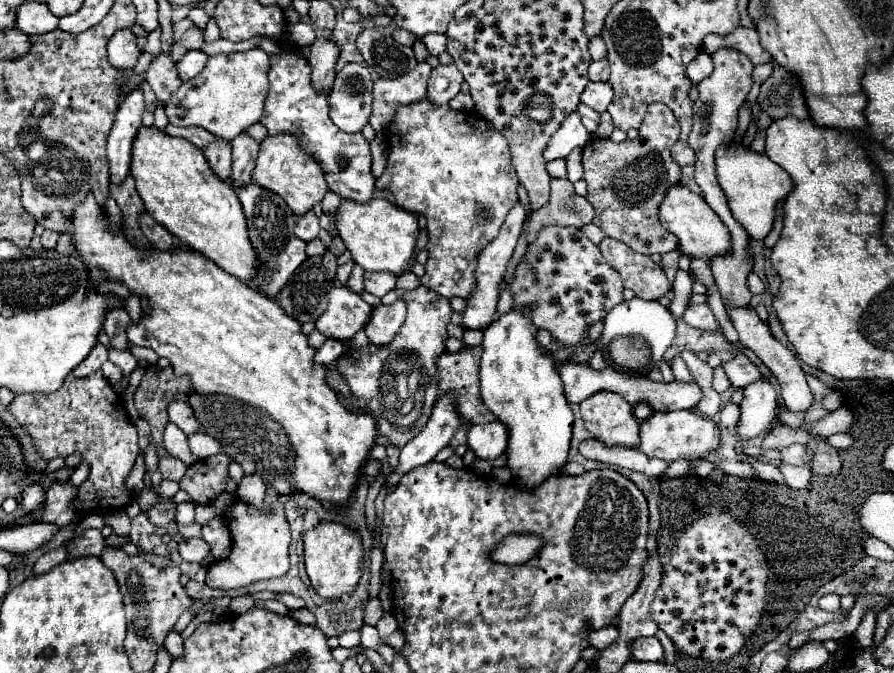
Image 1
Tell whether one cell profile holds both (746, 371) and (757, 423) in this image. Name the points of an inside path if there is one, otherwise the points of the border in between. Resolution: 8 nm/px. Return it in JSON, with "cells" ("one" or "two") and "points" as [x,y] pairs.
{"cells":"two","points":[[743,389],[744,386],[748,386],[748,384],[751,384],[753,381],[759,379],[759,377],[762,377]]}

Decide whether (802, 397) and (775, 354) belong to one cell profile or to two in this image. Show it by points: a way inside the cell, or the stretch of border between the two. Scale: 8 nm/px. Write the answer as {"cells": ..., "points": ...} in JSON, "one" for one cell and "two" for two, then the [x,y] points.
{"cells":"one","points":[[794,374]]}

